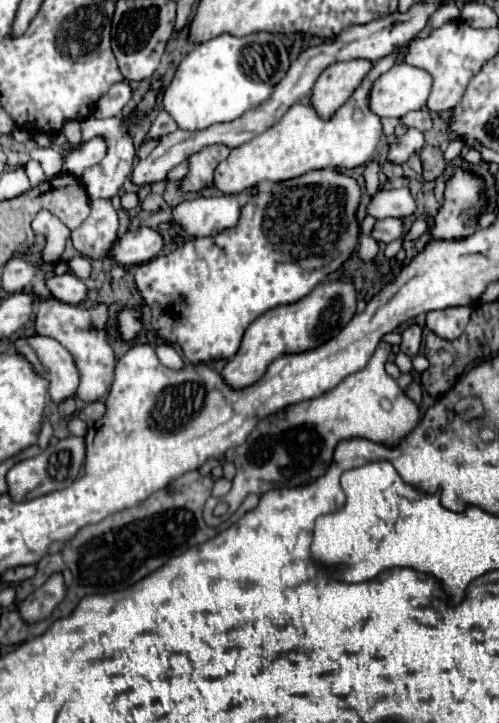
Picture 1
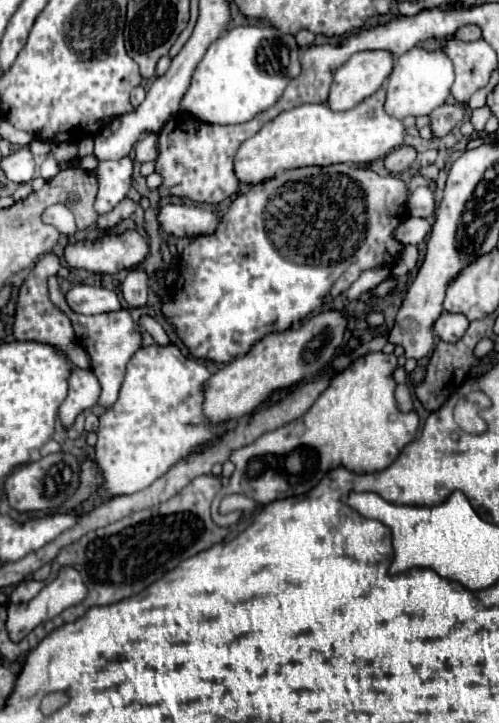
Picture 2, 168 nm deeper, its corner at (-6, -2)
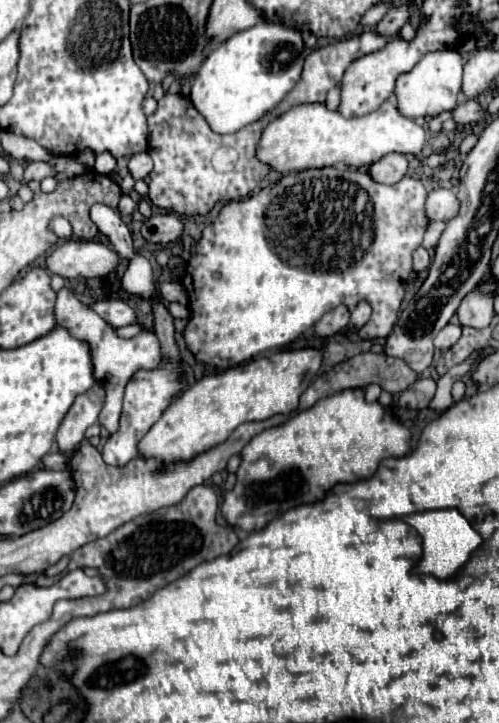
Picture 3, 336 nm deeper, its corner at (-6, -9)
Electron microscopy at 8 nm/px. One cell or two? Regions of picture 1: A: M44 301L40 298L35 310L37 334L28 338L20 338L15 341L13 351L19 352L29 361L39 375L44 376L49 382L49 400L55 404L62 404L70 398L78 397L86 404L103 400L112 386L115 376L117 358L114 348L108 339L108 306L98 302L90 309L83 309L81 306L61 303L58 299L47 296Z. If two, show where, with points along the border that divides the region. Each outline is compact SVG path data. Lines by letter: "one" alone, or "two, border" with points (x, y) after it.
A: two, border (36, 334), (55, 338), (71, 354), (79, 374), (76, 396)

